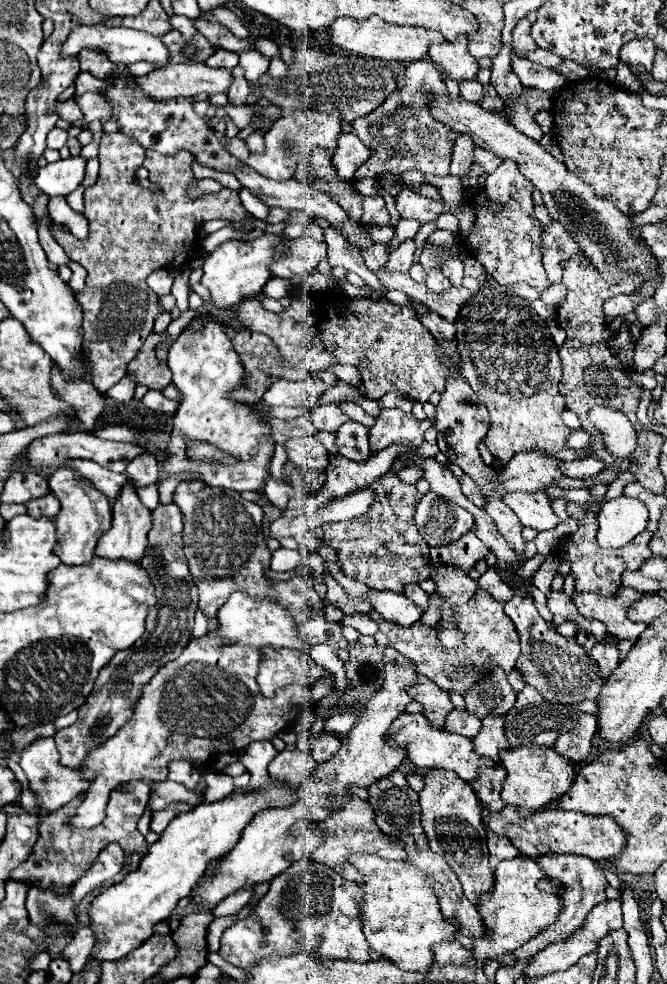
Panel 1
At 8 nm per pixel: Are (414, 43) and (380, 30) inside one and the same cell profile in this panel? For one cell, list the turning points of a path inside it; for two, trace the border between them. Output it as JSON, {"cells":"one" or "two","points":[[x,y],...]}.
{"cells":"one","points":[[397,39]]}

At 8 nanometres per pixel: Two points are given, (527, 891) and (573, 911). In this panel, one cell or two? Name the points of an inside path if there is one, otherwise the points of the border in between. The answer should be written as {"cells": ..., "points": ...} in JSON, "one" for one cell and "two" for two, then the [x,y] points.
{"cells":"two","points":[[518,947],[523,946],[534,935],[543,931],[544,927],[551,926],[552,923],[556,922],[560,911],[563,910],[563,899],[561,896]]}

